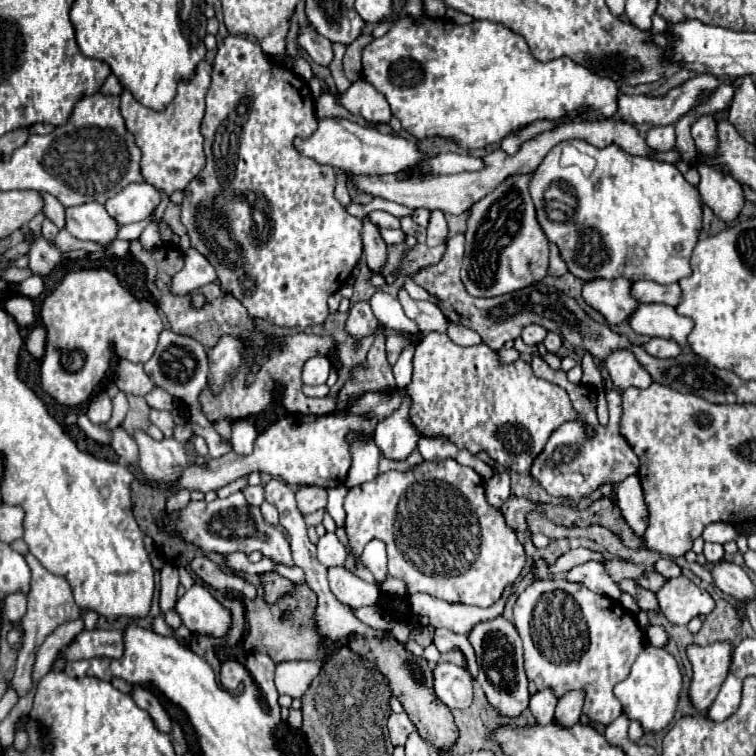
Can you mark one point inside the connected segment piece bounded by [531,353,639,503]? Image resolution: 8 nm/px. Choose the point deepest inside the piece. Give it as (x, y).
(571, 466)

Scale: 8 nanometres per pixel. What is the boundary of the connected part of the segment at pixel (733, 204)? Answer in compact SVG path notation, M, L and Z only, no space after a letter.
M699 165L697 169L701 173L701 183L697 189L703 203L721 221L735 221L745 203L741 185L733 181L733 177L729 177L727 173L721 173L721 169L709 169L709 165Z

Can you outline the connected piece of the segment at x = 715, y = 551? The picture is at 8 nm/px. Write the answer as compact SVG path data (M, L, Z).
M705 543L703 555L707 557L707 561L717 563L717 561L721 561L721 559L723 559L725 551L723 551L723 545L719 545L719 543Z

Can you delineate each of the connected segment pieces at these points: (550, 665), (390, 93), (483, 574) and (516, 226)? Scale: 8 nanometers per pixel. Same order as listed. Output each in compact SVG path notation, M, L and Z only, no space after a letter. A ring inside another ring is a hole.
M545 579L545 581L537 581L533 587L529 587L529 591L533 593L529 595L521 593L521 597L517 597L513 609L515 627L525 647L525 671L529 677L529 693L535 695L549 687L553 695L559 699L571 689L581 689L585 691L583 713L593 723L609 725L623 713L619 699L613 695L613 687L629 675L631 665L635 663L639 653L647 647L641 627L637 627L635 617L619 601L607 599L605 595L597 595L579 583L569 583L561 579L559 585L559 581L555 579ZM559 589L561 589L561 597L555 597Z
M399 19L381 39L373 39L365 47L363 79L387 97L391 113L415 139L423 141L441 135L467 149L495 145L535 121L561 121L571 111L581 111L583 121L605 121L617 113L619 101L619 89L613 79L599 77L569 57L541 63L529 53L523 37L493 21L457 25L447 19L429 19L415 25L409 19Z
M441 459L441 461L423 461L415 467L411 467L409 471L387 471L381 473L377 479L373 479L371 483L365 483L361 487L349 489L349 495L345 497L345 511L347 511L347 523L345 523L345 531L349 537L349 549L357 553L357 557L361 555L361 549L371 541L371 539L381 539L387 547L387 575L389 577L397 577L403 579L407 585L407 593L427 593L431 597L449 601L449 603L465 603L465 605L475 605L475 607L491 607L493 603L497 603L505 591L505 587L515 581L525 565L525 551L521 541L517 539L517 535L505 525L505 519L501 517L501 513L491 507L487 503L485 497L485 481L479 473L475 473L471 467L463 467L459 465L455 459Z
M517 175L507 177L493 193L485 195L481 201L477 201L471 207L469 221L467 221L467 233L465 233L465 257L461 265L461 281L469 295L473 297L499 297L507 295L519 289L525 289L529 285L539 283L547 277L549 269L549 241L545 241L545 235L541 233L541 227L535 219L533 201L529 197L529 179L531 175Z

